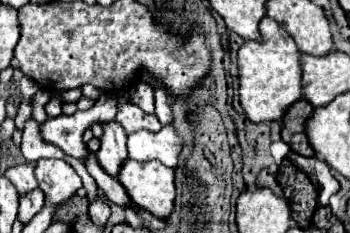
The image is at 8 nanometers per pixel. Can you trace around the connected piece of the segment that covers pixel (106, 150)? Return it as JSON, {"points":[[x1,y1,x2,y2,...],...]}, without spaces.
{"points":[[116,121,102,123,102,137,100,137,100,149,96,153,98,163,104,167,104,171,112,177,118,175,120,165,126,161,126,133,124,127]]}

